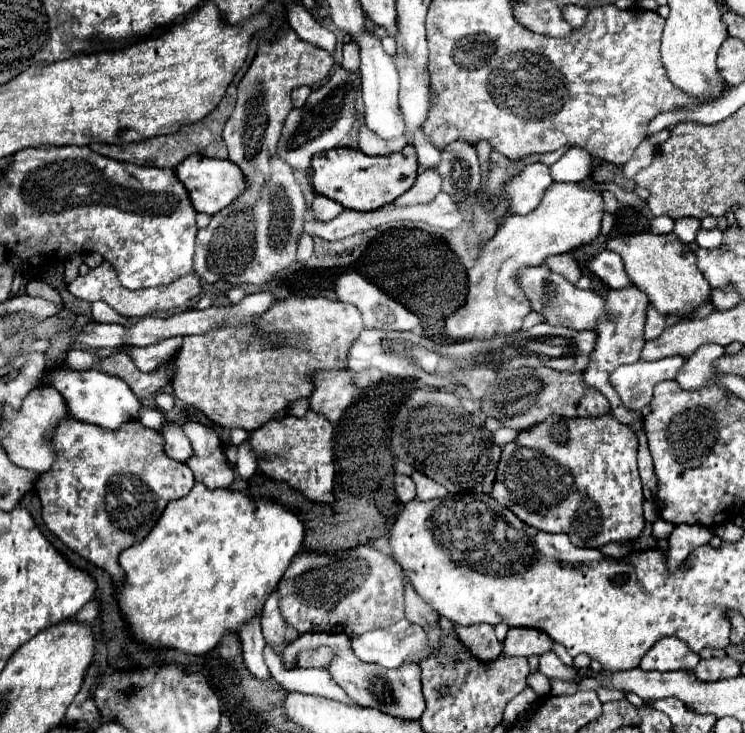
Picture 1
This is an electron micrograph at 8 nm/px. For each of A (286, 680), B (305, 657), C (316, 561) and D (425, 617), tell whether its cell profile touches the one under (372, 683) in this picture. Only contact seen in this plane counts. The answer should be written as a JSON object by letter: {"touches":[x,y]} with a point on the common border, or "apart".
{"A":{"touches":[342,687]},"B":{"touches":[314,649]},"C":{"touches":[325,631]},"D":"apart"}

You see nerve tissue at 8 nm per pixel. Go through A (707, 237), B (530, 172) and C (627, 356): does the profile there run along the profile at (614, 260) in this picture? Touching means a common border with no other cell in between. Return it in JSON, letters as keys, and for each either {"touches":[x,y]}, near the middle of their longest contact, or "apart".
{"A":"apart","B":"apart","C":{"touches":[622,287]}}

